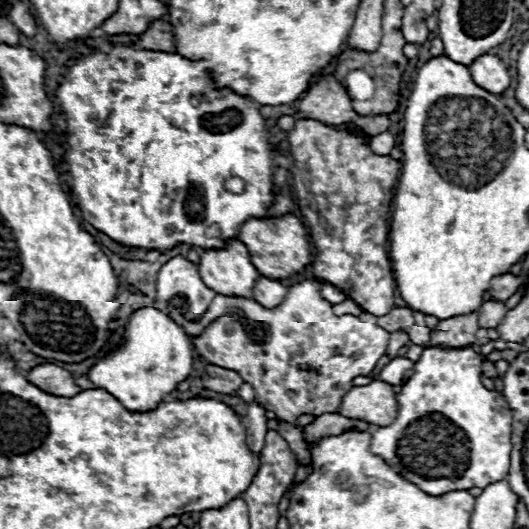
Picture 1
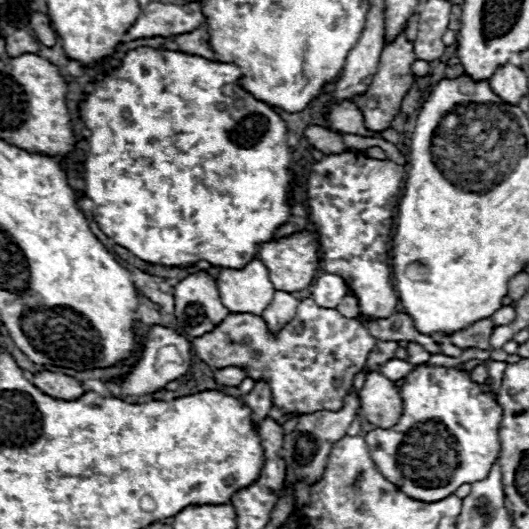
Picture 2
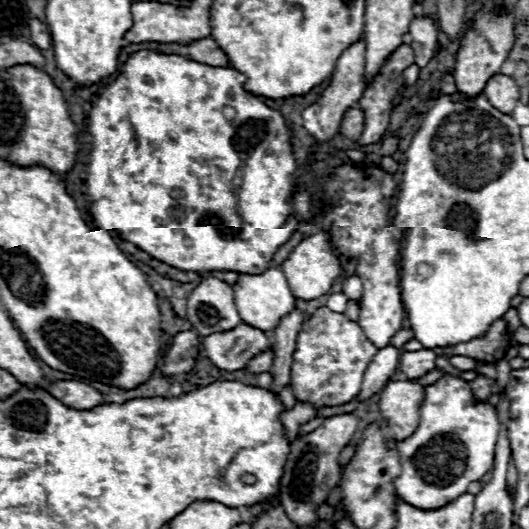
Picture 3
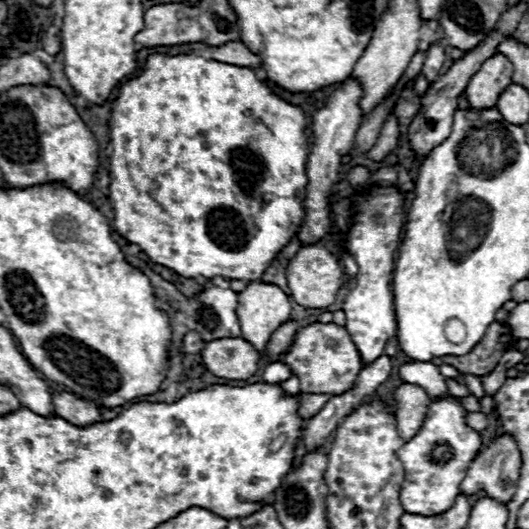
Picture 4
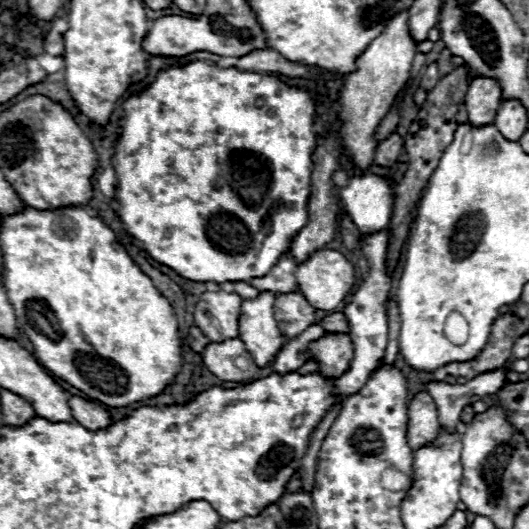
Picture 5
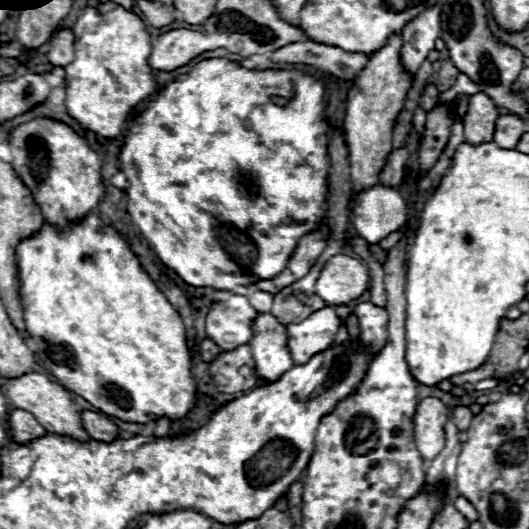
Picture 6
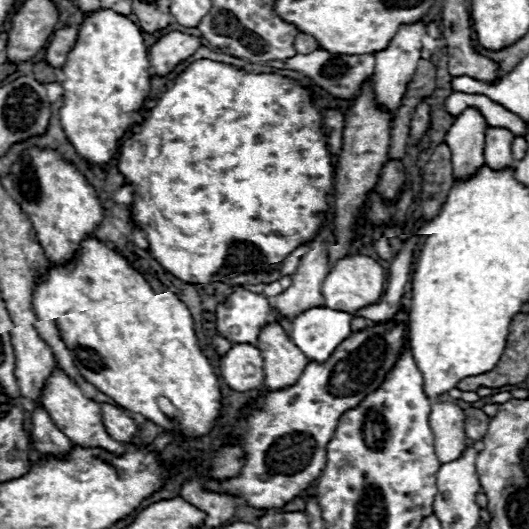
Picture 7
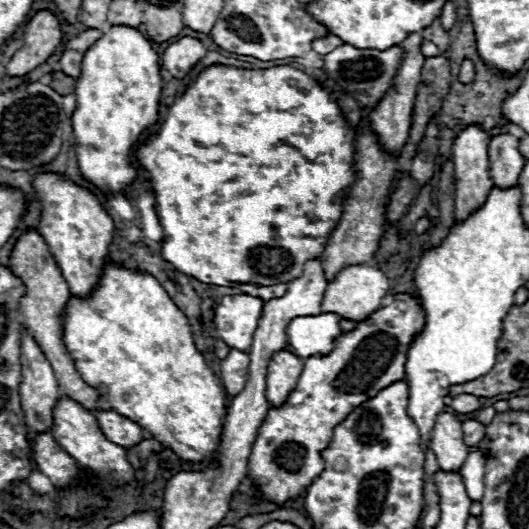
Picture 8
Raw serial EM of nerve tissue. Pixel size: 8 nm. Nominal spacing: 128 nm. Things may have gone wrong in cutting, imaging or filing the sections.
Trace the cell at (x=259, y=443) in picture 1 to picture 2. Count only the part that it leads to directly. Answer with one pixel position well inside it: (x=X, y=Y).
(x=260, y=401)

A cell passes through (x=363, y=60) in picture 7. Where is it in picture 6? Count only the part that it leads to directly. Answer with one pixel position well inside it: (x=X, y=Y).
(x=342, y=64)

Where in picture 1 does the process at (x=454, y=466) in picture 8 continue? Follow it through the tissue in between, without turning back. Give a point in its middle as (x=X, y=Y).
(x=375, y=402)

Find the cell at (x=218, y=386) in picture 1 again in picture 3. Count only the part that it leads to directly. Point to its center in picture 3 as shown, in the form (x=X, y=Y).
(x=264, y=361)

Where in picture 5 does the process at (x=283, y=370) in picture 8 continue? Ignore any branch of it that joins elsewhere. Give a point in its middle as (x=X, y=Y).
(x=258, y=330)

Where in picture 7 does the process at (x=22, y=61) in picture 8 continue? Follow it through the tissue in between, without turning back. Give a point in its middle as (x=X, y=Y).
(x=32, y=27)

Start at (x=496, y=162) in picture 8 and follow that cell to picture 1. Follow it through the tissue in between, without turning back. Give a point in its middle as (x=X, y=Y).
(x=490, y=72)

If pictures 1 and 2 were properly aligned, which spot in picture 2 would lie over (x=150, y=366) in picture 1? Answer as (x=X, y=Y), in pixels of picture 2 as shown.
(x=143, y=366)

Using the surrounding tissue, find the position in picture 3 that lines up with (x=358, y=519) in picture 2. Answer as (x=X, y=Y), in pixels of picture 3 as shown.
(x=366, y=519)

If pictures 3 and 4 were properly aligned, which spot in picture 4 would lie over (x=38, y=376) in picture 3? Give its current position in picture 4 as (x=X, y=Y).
(x=25, y=378)

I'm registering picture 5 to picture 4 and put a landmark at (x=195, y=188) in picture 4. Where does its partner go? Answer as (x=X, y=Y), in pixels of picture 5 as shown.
(x=193, y=190)

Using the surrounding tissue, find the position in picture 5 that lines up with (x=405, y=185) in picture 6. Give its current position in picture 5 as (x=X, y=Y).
(x=404, y=183)

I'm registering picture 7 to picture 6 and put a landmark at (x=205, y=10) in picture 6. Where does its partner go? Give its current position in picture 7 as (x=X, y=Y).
(x=195, y=8)

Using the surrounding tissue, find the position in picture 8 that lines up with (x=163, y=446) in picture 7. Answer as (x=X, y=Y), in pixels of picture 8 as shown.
(x=155, y=448)

